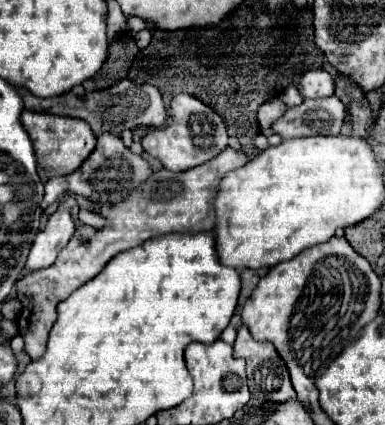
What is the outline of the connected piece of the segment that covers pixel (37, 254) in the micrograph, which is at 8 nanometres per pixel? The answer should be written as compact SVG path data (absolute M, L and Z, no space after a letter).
M68 198L66 202L62 202L58 210L48 218L46 228L36 234L30 254L28 254L26 270L48 268L56 260L60 250L68 244L68 240L74 236L76 228L70 216L70 210L74 204L76 204L74 198Z

